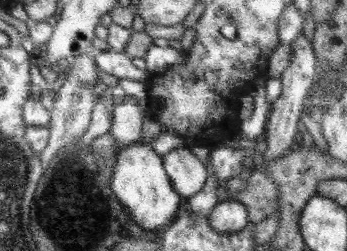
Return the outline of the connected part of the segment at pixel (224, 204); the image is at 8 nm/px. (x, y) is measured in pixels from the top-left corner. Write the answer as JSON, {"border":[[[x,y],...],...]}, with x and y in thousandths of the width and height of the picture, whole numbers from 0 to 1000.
{"border":[[[686,797],[625,805],[597,857],[611,912],[634,928],[669,928],[715,904],[715,837]]]}

